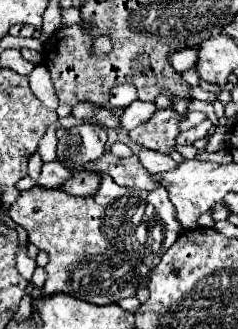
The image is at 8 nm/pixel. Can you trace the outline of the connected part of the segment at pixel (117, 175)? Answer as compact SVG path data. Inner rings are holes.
M110 151L104 153L104 159L100 159L100 163L92 163L92 167L86 169L94 169L102 173L110 173L110 177L124 187L132 187L132 189L144 189L144 191L154 191L160 189L162 183L154 179L154 175L150 171L146 171L146 167L140 163L140 159L136 155L126 157L126 159L116 159Z

